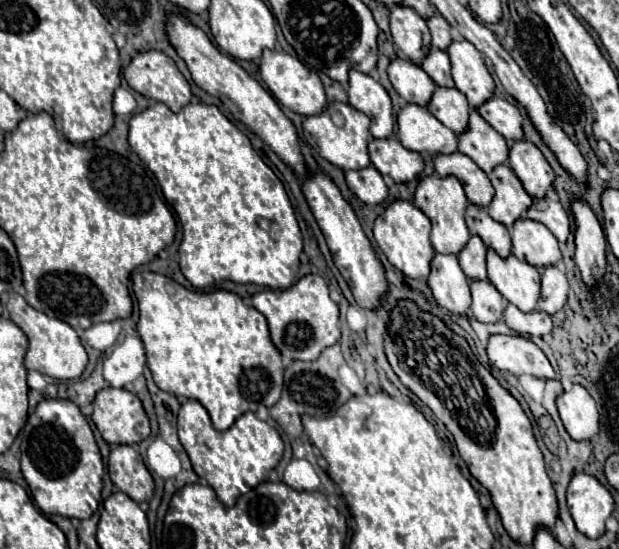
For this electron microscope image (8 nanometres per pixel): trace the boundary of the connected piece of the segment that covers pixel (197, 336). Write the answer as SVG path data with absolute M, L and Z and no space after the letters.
M150 271L132 275L132 291L138 299L140 309L136 329L146 349L146 363L152 371L154 383L162 391L168 391L176 397L182 395L200 401L218 431L226 431L242 413L256 413L258 405L266 405L270 409L280 399L284 367L280 351L276 351L276 347L272 347L272 341L268 339L268 323L264 315L260 315L260 311L244 305L244 301L230 291L188 291L174 279Z

